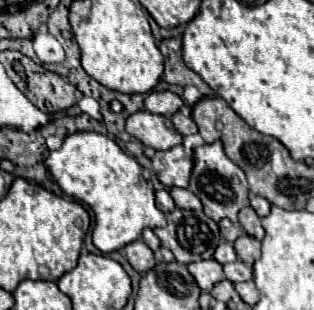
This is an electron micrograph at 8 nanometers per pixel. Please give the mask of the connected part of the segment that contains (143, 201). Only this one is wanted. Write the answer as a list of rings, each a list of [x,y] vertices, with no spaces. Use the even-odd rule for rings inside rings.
[[[77,131],[67,135],[61,149],[51,151],[43,163],[65,195],[91,207],[95,215],[93,245],[101,253],[111,253],[137,241],[147,227],[165,227],[165,215],[157,208],[155,191],[145,181],[141,165],[113,139],[93,131]]]

